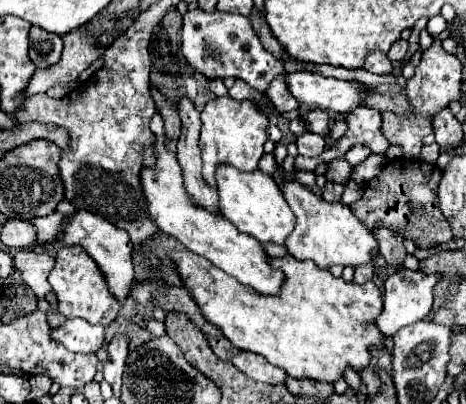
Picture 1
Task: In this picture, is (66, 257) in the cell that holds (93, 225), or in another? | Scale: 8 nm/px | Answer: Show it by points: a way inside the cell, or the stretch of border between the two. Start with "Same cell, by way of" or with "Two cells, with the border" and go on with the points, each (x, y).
Two cells, with the border (61, 246), (82, 246), (83, 250), (93, 258), (99, 270), (103, 273), (103, 278), (105, 278), (112, 297), (124, 305)

